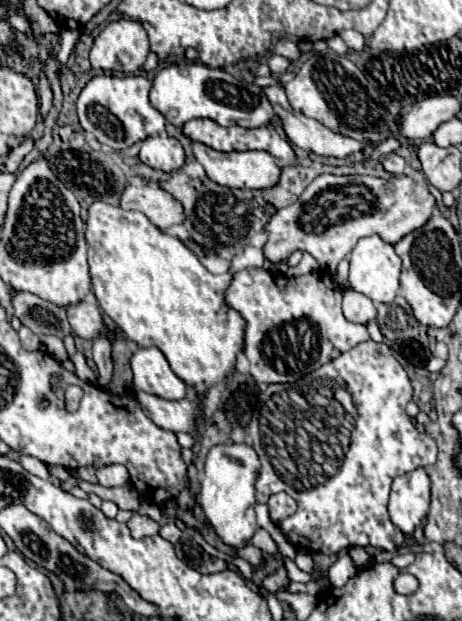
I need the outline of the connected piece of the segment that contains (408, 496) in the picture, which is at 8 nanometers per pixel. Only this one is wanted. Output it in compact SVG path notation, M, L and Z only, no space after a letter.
M424 467L400 475L392 483L390 519L404 533L410 535L422 523L430 507L430 479Z

